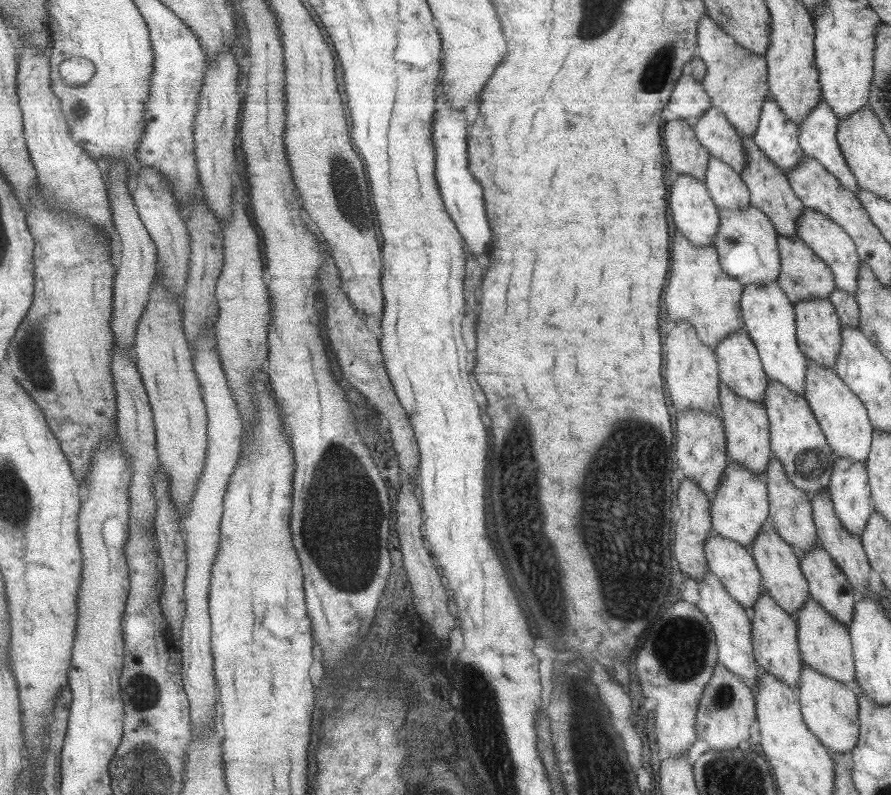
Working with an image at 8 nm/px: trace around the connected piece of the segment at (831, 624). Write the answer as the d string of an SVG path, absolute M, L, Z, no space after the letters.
M809 597L796 610L797 643L802 662L818 673L846 683L855 680L848 628L837 622L818 602Z

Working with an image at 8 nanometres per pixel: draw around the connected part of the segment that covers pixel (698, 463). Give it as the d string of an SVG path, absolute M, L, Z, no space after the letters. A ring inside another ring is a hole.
M685 409L676 413L675 418L675 460L683 476L693 479L709 500L717 490L727 460L726 438L722 420L714 412Z

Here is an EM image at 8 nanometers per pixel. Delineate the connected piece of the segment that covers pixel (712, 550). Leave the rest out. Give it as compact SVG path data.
M712 533L704 540L703 552L708 571L719 578L735 602L749 611L750 606L753 606L757 597L763 592L762 578L749 549L733 542L730 538Z

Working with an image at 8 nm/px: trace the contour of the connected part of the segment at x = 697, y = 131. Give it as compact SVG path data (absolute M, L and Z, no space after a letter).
M716 106L706 108L693 122L692 129L701 147L710 156L717 158L737 174L745 170L747 157L741 147L740 135Z

